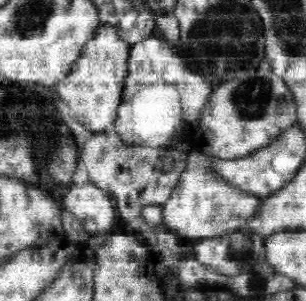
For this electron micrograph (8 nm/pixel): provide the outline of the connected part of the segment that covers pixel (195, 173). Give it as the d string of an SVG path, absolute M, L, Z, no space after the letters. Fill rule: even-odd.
M190 151L187 166L180 181L164 201L163 224L177 235L184 237L210 238L224 235L228 231L246 228L247 220L253 216L263 197L244 193L226 182L222 182L207 163L207 157L197 151Z

